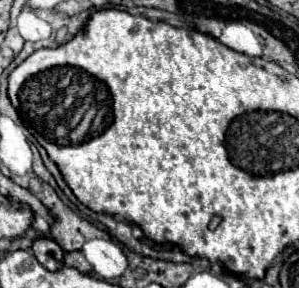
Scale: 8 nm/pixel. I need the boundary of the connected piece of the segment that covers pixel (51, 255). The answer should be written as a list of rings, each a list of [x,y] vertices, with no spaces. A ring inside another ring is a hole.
[[[36,239],[32,245],[32,251],[34,251],[34,257],[38,259],[38,263],[42,267],[46,267],[48,271],[58,271],[64,265],[62,247],[50,239]]]

